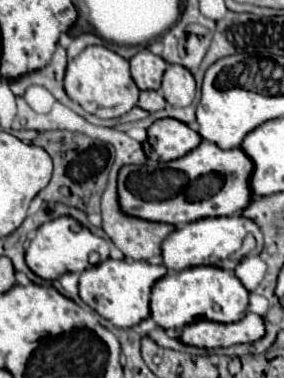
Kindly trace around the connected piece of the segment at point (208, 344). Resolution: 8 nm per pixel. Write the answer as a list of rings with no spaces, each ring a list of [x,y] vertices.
[[[244,314],[242,320],[220,324],[212,320],[198,320],[182,328],[180,340],[198,348],[220,348],[242,342],[256,342],[264,334],[264,320],[256,314]]]

